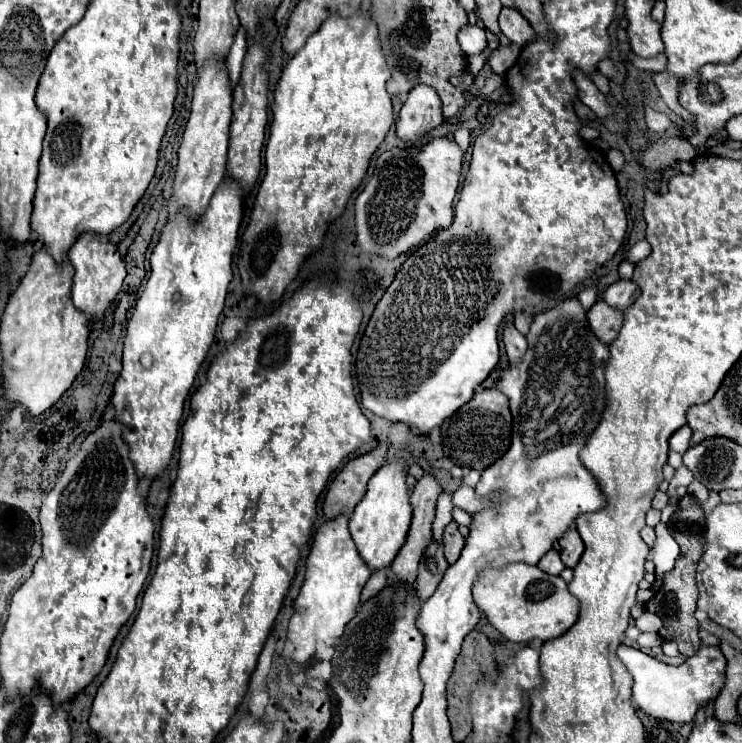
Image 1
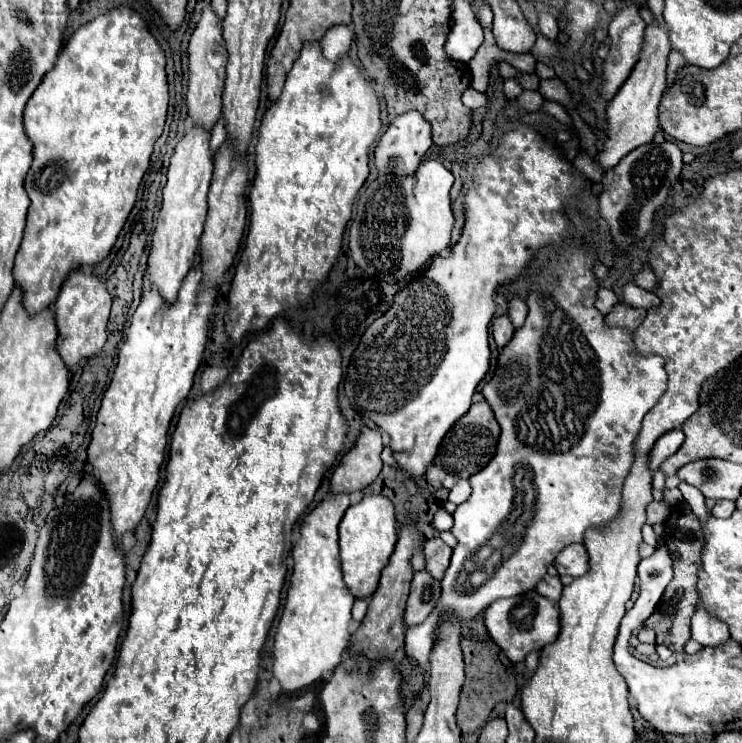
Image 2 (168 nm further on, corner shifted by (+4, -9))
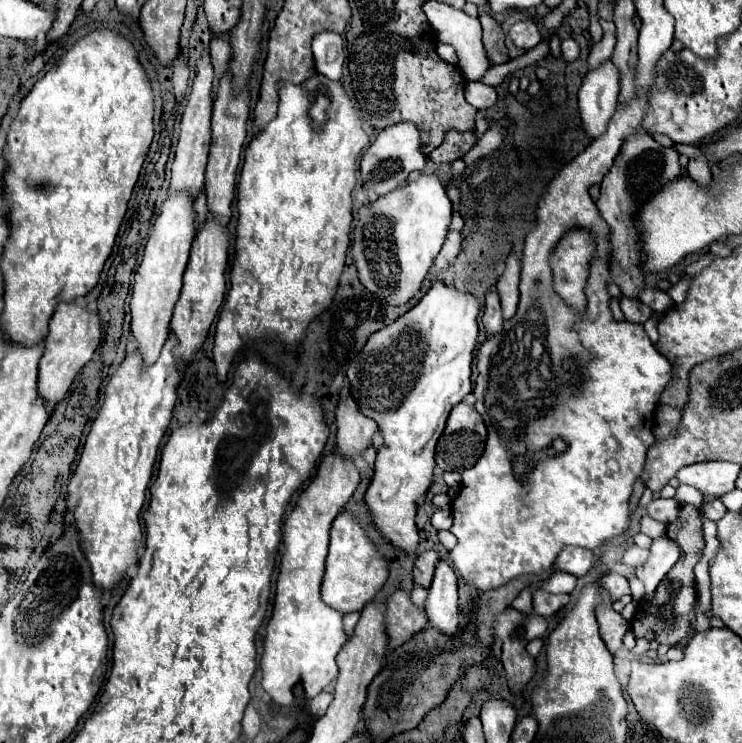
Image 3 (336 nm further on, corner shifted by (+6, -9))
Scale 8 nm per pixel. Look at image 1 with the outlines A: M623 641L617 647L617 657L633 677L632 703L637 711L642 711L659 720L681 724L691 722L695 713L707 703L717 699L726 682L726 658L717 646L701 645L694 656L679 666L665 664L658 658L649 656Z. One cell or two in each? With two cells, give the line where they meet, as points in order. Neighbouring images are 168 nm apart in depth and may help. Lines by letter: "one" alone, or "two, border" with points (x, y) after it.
A: one

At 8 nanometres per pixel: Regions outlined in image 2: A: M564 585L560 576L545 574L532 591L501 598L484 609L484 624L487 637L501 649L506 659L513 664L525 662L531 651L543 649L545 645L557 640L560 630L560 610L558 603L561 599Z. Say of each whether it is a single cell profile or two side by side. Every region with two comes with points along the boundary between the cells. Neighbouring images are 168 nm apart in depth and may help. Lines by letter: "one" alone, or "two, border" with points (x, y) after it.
A: two, border (536, 588), (541, 595), (557, 604)

